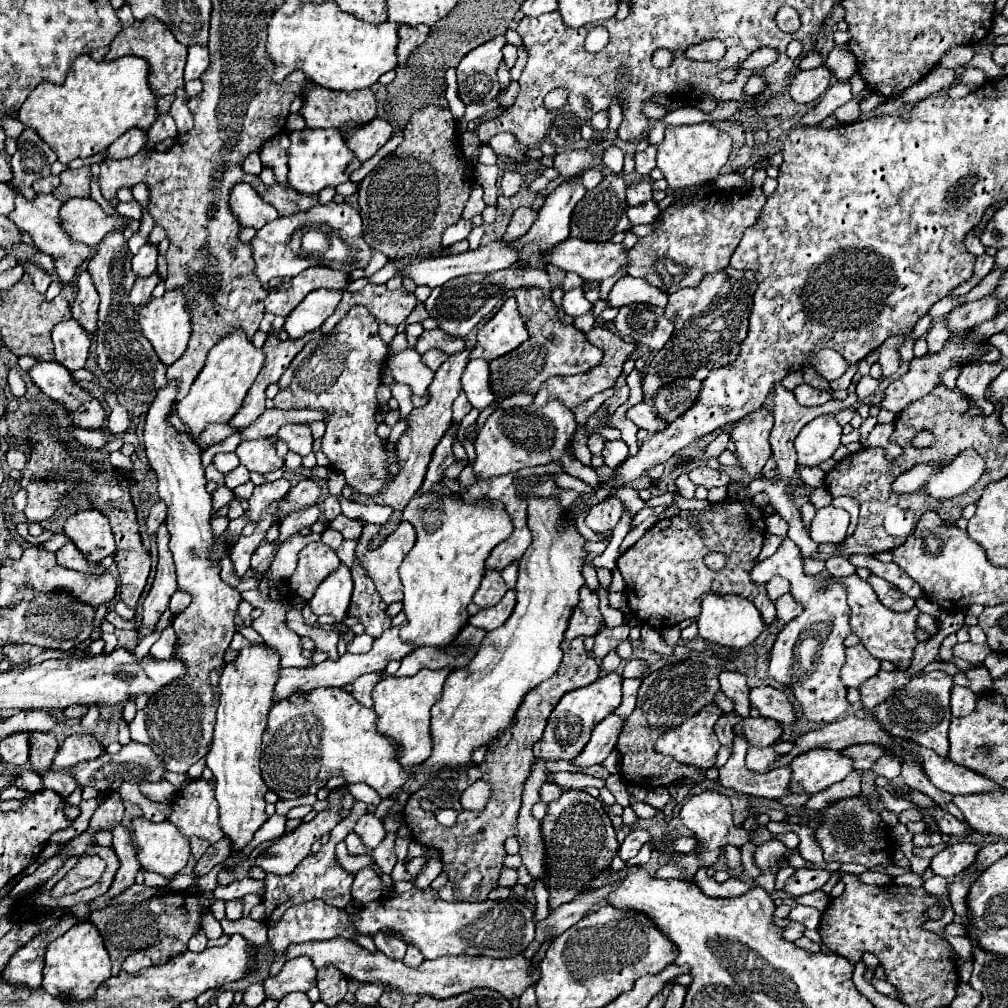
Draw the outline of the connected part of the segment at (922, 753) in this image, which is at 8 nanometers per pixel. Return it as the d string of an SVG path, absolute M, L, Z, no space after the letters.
M919 747L919 749L911 749L919 755L923 769L927 771L931 783L941 789L947 791L951 795L973 795L973 793L991 793L991 791L1005 791L999 783L995 783L993 779L953 763L947 757L939 757L935 755L935 751Z

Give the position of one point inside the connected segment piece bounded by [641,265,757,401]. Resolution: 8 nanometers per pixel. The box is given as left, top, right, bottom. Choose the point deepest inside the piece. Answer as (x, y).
(710, 319)

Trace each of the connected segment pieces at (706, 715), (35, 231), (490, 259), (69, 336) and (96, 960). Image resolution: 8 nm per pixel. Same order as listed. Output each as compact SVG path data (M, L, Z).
M715 703L707 705L703 711L699 711L699 715L695 715L695 719L689 719L687 723L665 733L655 743L655 749L687 765L695 765L701 769L713 767L717 761L717 751L721 747L713 731L719 715L721 709Z
M13 187L15 191L15 209L7 215L21 231L29 233L35 247L51 257L55 257L55 267L57 267L57 279L63 283L63 285L69 285L73 279L75 279L75 273L77 269L83 265L83 261L93 253L91 247L83 245L83 243L71 243L69 235L61 229L59 225L59 207L63 205L55 195L51 193L37 193L35 199L27 199L23 197L21 191L17 191L17 187Z
M495 241L495 243L489 243L489 245L481 245L477 251L465 251L465 253L449 255L449 257L437 257L437 259L425 259L425 261L419 261L419 263L411 263L399 273L411 275L417 285L437 287L437 285L443 285L449 279L455 279L455 277L461 277L461 275L491 273L491 271L507 269L507 267L511 267L515 263L515 259L517 259L517 251L515 249L511 249L505 241Z
M75 319L61 321L53 329L55 359L65 365L69 371L79 371L85 367L91 339L81 323Z
M79 923L71 927L65 935L49 943L45 953L43 969L43 989L51 995L63 995L63 999L91 999L97 987L111 977L111 961L105 951L99 931L89 923Z

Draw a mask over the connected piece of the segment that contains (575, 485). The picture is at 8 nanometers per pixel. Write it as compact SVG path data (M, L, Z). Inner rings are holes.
M562 473L561 475L558 475L555 480L557 481L557 485L562 489L572 489L578 494L591 492L591 487L589 485L569 474Z

